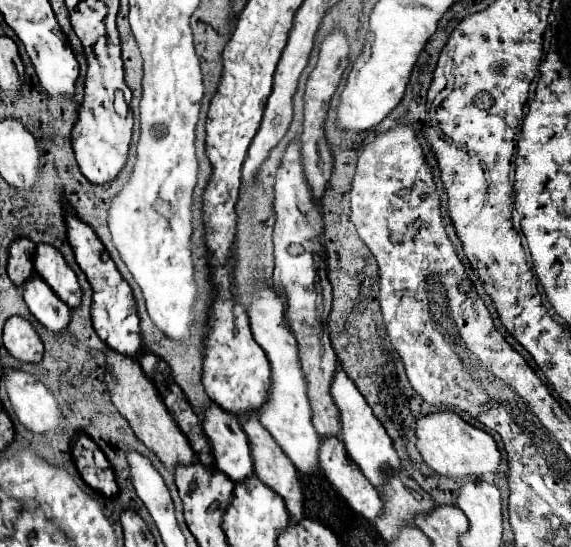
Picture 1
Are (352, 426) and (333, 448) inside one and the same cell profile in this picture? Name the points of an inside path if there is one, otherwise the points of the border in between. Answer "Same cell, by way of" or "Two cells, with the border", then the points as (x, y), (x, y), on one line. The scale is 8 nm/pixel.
Two cells, with the border (340, 437), (351, 460), (359, 466), (367, 480), (380, 491)

